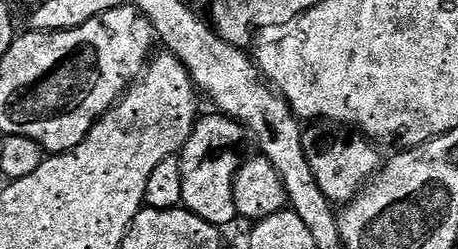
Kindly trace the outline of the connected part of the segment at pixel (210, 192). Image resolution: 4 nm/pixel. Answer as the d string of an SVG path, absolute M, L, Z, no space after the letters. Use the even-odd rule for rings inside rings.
M211 111L208 117L207 114L200 116L178 154L181 163L182 208L211 225L226 227L231 220L236 220L233 183L241 164L239 152L243 149L243 140L248 140L248 137L247 130L238 121L218 111Z

